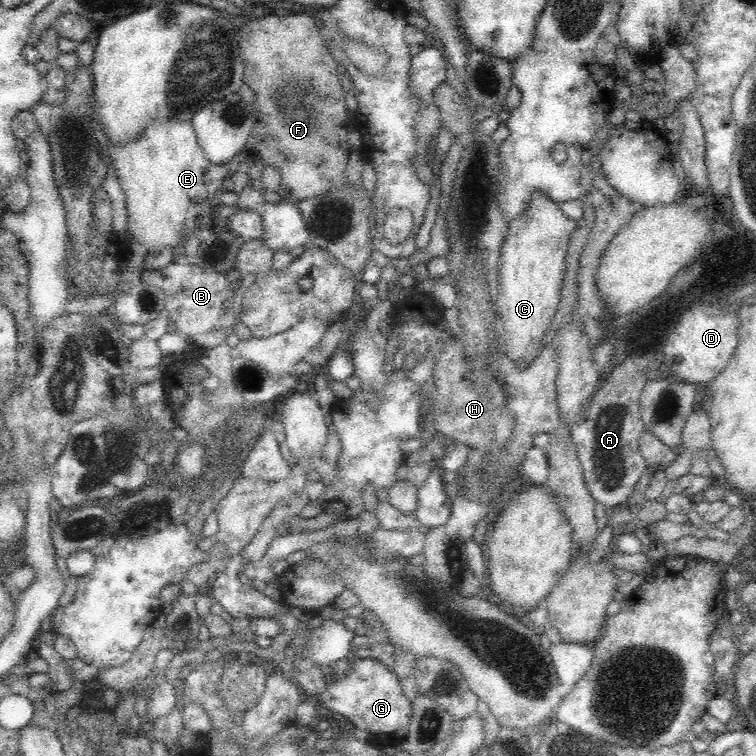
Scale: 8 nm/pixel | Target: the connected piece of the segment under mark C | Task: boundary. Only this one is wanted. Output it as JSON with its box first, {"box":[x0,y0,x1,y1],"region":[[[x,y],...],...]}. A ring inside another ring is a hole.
{"box":[496,193,579,364],"region":[[[542,193],[532,195],[526,212],[509,222],[496,268],[496,310],[503,325],[505,345],[502,350],[515,363],[520,360],[528,364],[534,362],[550,336],[548,327],[554,325],[554,313],[560,301],[568,240],[579,226],[578,221],[562,213],[558,203]]]}

